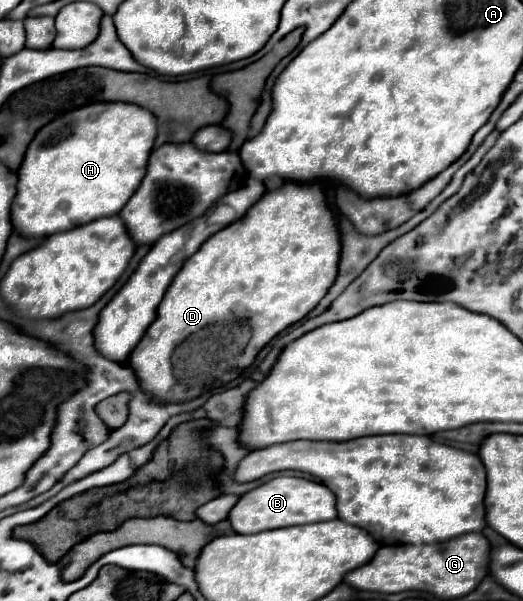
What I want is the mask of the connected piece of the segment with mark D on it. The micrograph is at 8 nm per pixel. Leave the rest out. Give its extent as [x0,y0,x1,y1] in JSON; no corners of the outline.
[127,182,339,404]

